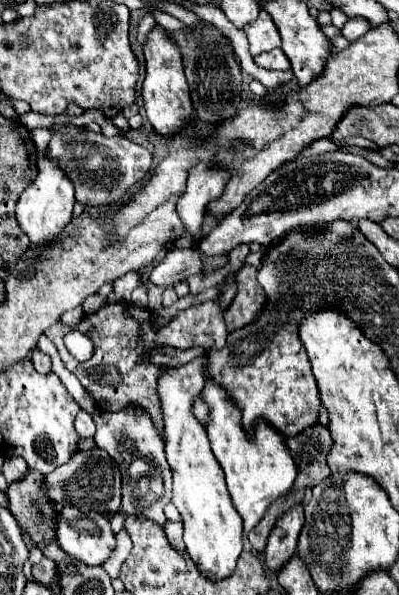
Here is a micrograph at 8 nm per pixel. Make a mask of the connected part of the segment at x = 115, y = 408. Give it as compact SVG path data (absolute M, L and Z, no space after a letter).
M216 300L186 308L178 312L166 326L156 326L154 324L154 314L150 310L136 308L132 302L116 302L116 304L102 304L100 310L94 314L86 314L84 320L78 324L78 330L86 334L94 346L96 352L92 360L88 362L76 362L62 338L66 336L66 326L62 322L50 326L44 334L56 344L62 362L78 376L80 384L84 390L96 400L96 406L100 412L120 412L122 408L128 406L138 406L144 408L150 418L154 420L154 426L158 428L158 434L162 434L162 406L158 404L158 392L156 392L156 382L158 382L158 372L162 372L162 366L154 364L144 364L140 360L142 354L152 352L154 348L162 346L172 346L172 348L190 348L190 346L202 346L206 350L210 348L222 348L226 344L228 330L224 326L224 312Z

